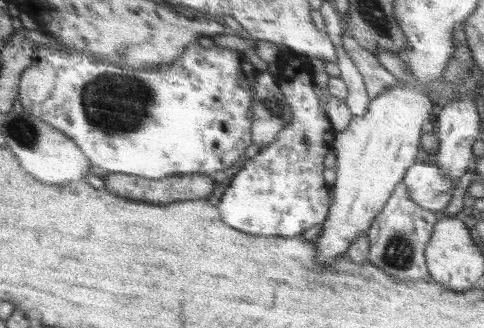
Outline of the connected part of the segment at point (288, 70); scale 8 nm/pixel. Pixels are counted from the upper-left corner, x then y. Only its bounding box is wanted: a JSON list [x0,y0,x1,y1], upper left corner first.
[218,55,336,237]

